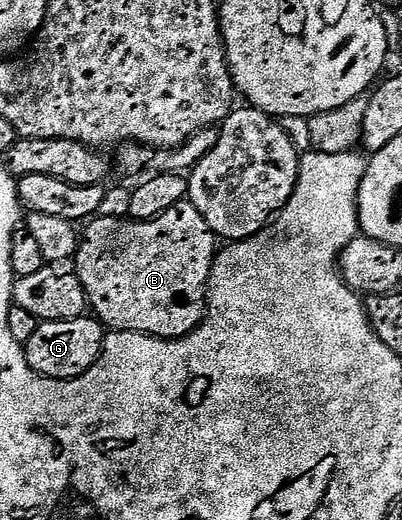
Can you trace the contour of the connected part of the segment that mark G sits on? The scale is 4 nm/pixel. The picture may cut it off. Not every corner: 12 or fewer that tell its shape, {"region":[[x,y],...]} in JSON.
{"region":[[96,318],[51,319],[24,340],[48,379],[77,379],[97,363]]}

